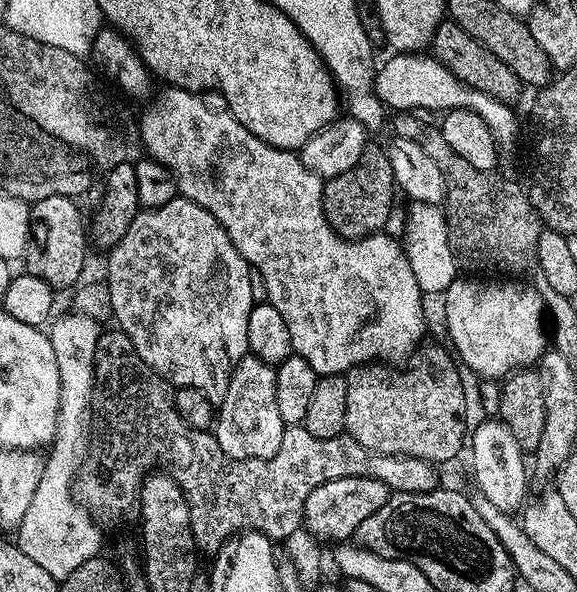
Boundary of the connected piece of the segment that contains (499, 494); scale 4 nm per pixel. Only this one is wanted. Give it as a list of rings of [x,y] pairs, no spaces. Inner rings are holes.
[[[488,417],[486,420],[484,420],[484,423],[478,425],[478,427],[471,432],[470,435],[470,451],[472,447],[472,475],[474,478],[476,478],[476,488],[475,490],[479,492],[479,494],[482,494],[486,497],[486,501],[492,502],[496,508],[500,511],[506,511],[509,513],[516,513],[521,510],[525,506],[526,500],[529,498],[528,495],[528,471],[526,468],[524,468],[524,465],[526,465],[526,459],[525,457],[517,457],[516,451],[519,449],[518,441],[514,441],[514,433],[510,433],[510,429],[508,426],[506,426],[505,423],[501,423],[499,418],[496,417]]]

